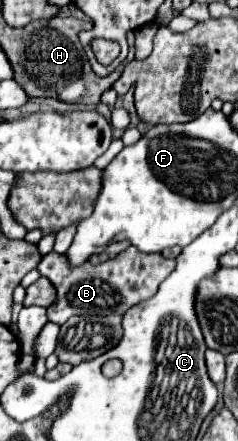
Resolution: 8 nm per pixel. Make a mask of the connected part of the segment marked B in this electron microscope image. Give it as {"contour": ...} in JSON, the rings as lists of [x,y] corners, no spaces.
{"contour":[[[133,245],[121,251],[115,259],[109,259],[101,265],[93,265],[89,260],[83,265],[75,267],[67,263],[65,255],[55,251],[47,253],[39,263],[37,271],[47,277],[55,289],[57,299],[51,307],[47,307],[49,321],[63,325],[73,315],[123,315],[129,307],[147,301],[155,295],[159,283],[175,269],[173,259],[165,259],[161,253],[139,253]]]}

